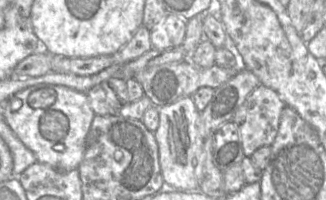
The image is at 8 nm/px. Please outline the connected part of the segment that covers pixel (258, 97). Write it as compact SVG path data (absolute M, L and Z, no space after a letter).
M261 84L247 97L232 120L239 130L245 157L273 144L285 107L274 90Z

